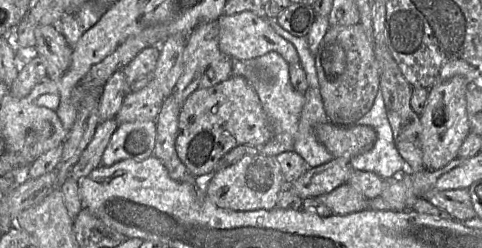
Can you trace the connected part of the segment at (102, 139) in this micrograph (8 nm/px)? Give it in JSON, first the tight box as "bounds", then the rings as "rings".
{"bounds":[71,118,117,180],"rings":[[[115,118],[98,123],[91,141],[72,168],[71,176],[74,179],[78,180],[86,177],[95,168],[102,165],[104,150],[117,127]]]}

